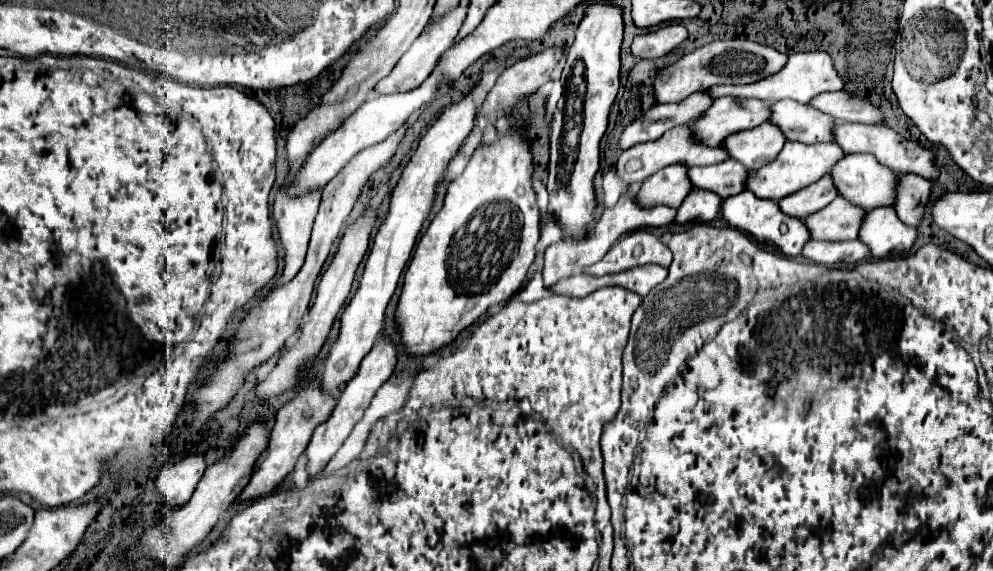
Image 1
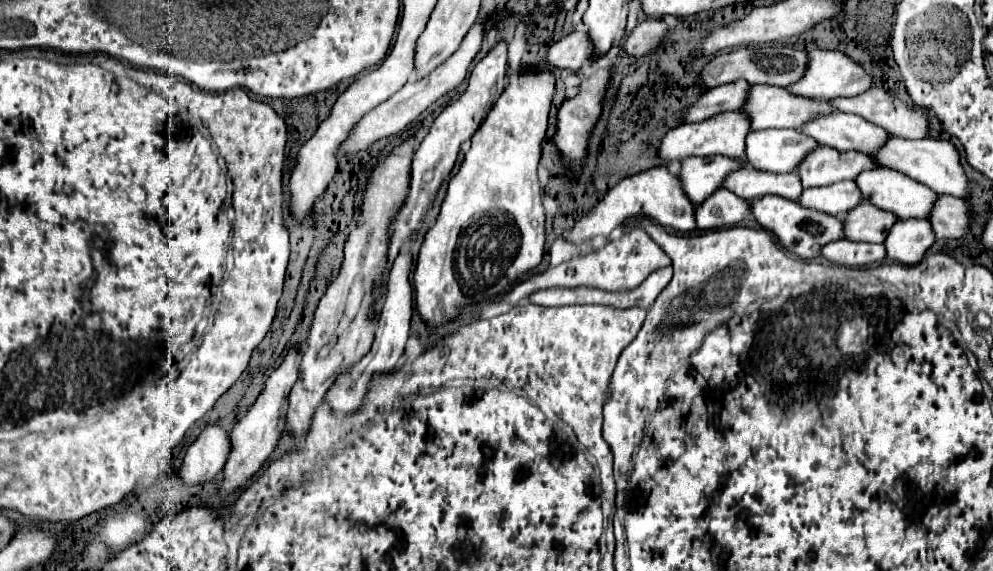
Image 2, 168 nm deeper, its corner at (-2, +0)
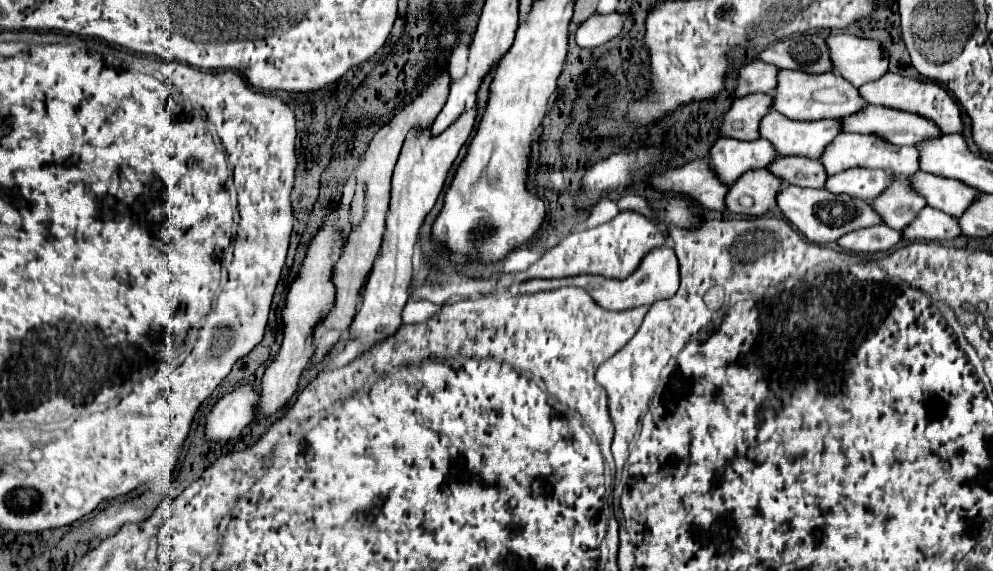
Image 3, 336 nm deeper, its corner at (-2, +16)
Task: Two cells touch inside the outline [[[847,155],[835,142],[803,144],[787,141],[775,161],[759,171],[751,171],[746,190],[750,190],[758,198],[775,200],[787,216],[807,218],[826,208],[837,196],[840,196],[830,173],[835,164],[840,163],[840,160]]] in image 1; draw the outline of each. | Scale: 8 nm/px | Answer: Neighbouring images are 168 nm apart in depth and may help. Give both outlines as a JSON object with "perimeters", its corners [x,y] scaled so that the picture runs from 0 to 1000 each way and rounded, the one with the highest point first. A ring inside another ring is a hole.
{"perimeters":[[[[793,247],[789,264],[785,266],[776,287],[767,292],[764,299],[756,299],[755,313],[752,313],[751,333],[758,336],[763,347],[780,350],[784,354],[800,336],[816,326],[816,322],[836,306],[841,287],[853,275],[849,261],[840,250],[809,252],[803,247]]],[[[837,306],[829,308],[812,329],[791,343],[784,350],[787,370],[800,382],[813,382],[813,378],[832,364],[845,342]]]]}

